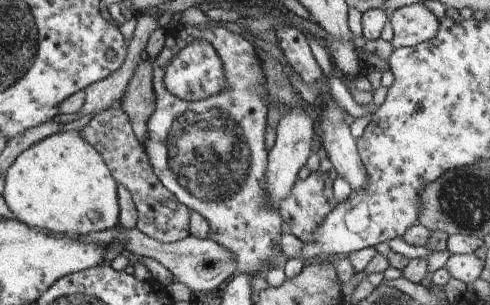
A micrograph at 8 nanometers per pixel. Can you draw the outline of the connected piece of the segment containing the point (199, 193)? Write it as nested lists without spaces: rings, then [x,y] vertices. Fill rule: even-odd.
[[[182,26],[170,29],[165,35],[166,44],[163,49],[158,53],[156,57],[156,85],[154,85],[155,91],[155,108],[152,112],[148,123],[148,137],[143,141],[143,146],[145,147],[145,152],[147,153],[150,165],[156,174],[156,177],[162,182],[162,185],[173,193],[179,200],[188,207],[192,212],[199,213],[208,222],[211,233],[209,238],[212,241],[218,242],[223,245],[232,255],[235,261],[235,273],[236,274],[248,274],[249,276],[263,277],[266,272],[279,266],[278,263],[274,263],[279,259],[279,256],[283,254],[283,249],[280,247],[281,235],[283,234],[280,227],[284,223],[284,218],[279,212],[279,206],[274,205],[269,200],[269,195],[267,192],[267,183],[265,182],[265,173],[267,170],[268,154],[269,150],[266,147],[266,128],[268,123],[266,122],[266,114],[268,113],[269,107],[267,106],[267,101],[265,100],[265,89],[261,86],[261,59],[256,55],[254,46],[250,41],[244,39],[240,34],[232,33],[224,26],[217,27],[207,27],[206,29],[200,30],[195,26]],[[194,40],[204,40],[210,43],[212,47],[216,50],[218,57],[221,59],[223,72],[225,75],[225,86],[214,95],[208,96],[207,98],[202,98],[201,100],[186,101],[176,97],[173,93],[170,93],[165,86],[164,81],[162,81],[162,75],[164,75],[164,69],[169,66],[169,63],[173,61],[180,51],[182,51],[189,43]]]

